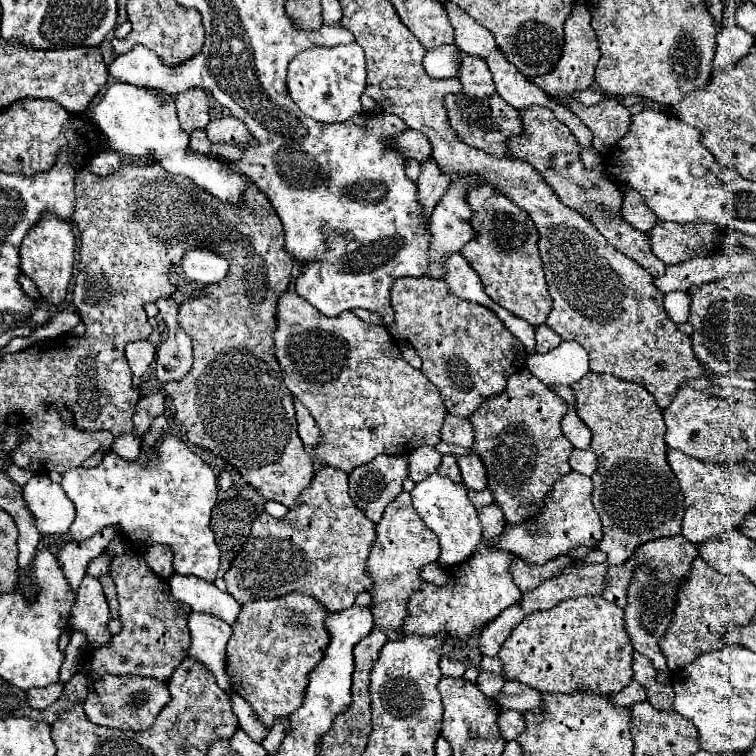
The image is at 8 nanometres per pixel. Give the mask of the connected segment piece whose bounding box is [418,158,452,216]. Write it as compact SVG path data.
M426 160L420 168L420 178L418 178L418 200L424 206L424 214L430 216L436 202L440 196L446 192L448 184L452 182L450 172L442 172L436 164L436 160Z

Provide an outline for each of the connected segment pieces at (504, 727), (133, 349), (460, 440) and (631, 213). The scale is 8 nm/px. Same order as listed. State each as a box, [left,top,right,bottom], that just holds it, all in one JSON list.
[[498,710,526,740],[126,340,156,378],[440,414,474,448],[622,192,656,232]]

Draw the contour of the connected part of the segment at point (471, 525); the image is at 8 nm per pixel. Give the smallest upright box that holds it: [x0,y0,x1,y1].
[410,474,480,566]

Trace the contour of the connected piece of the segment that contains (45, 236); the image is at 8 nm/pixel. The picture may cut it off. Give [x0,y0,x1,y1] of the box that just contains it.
[20,214,74,306]

